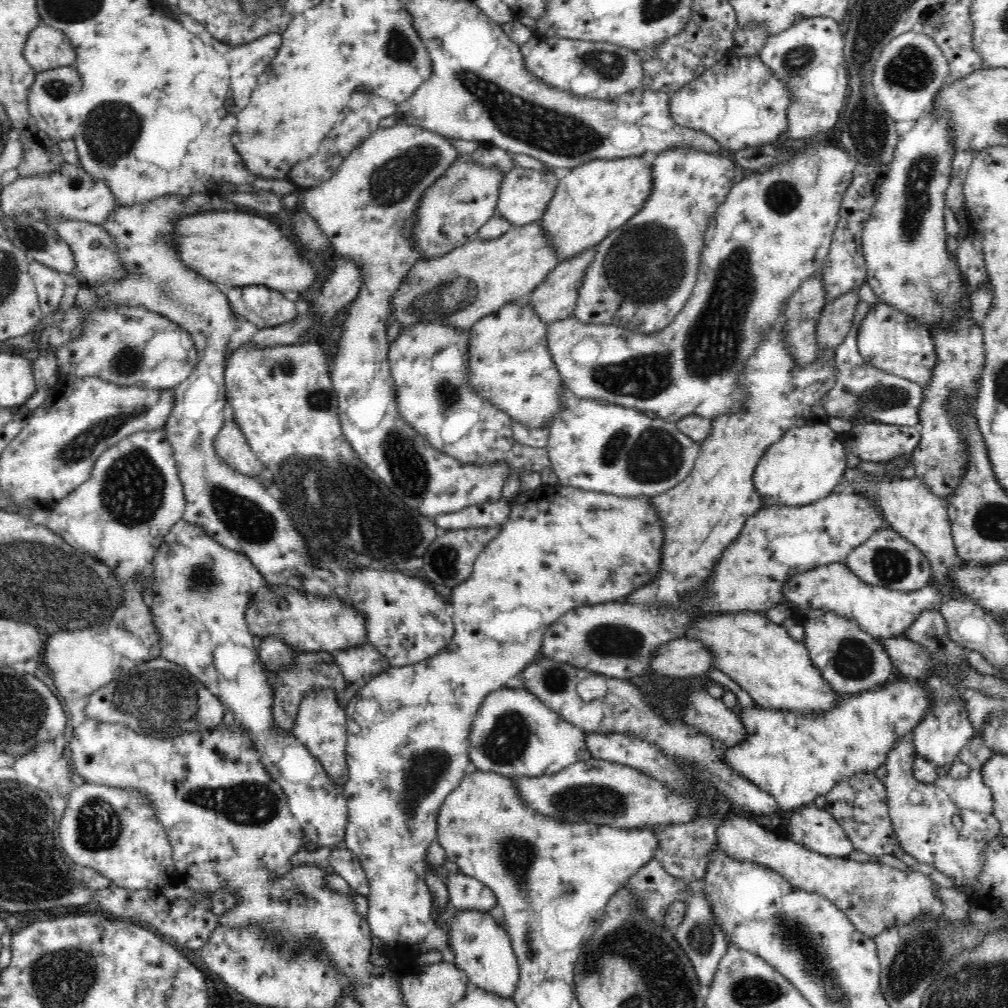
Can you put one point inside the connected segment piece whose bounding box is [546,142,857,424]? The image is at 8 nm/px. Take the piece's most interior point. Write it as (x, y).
(773, 231)

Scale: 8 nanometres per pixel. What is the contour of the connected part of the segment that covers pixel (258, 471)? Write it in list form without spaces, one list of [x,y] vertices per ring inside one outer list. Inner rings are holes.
[[[235,420],[226,422],[213,442],[216,456],[228,466],[259,481],[264,476],[266,467],[262,467],[262,461],[250,449]]]

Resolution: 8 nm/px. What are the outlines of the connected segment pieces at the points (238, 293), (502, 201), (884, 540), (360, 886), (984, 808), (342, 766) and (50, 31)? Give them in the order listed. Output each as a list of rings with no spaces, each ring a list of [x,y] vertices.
[[[266,285],[231,287],[227,292],[227,299],[234,312],[259,329],[290,322],[301,309],[294,296]]]
[[[523,167],[512,168],[500,184],[500,196],[496,204],[496,214],[509,220],[513,226],[524,226],[541,220],[546,205],[555,193],[559,180],[554,171],[538,171]]]
[[[892,528],[874,532],[866,542],[860,544],[858,548],[854,548],[844,562],[866,584],[906,593],[924,588],[932,576],[929,560],[914,544],[908,542]]]
[[[333,849],[329,858],[330,866],[335,874],[341,876],[356,893],[368,897],[369,883],[364,868],[350,849]]]
[[[938,767],[934,784],[945,790],[950,800],[953,800],[960,808],[990,815],[994,812],[992,791],[986,786],[980,775],[971,773],[955,779],[948,774],[946,769]]]
[[[323,688],[319,692],[309,692],[300,704],[294,720],[292,734],[310,754],[322,763],[329,777],[338,784],[344,784],[349,776],[347,766],[347,716],[345,709],[338,705],[334,688]]]
[[[44,22],[38,23],[38,27],[30,32],[23,55],[37,73],[70,66],[77,58],[75,47],[67,36]]]

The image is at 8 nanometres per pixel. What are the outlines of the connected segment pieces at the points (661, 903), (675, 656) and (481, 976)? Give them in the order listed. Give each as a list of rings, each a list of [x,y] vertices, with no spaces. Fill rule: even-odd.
[[[650,860],[644,868],[630,876],[624,888],[634,893],[644,911],[644,917],[654,924],[664,922],[666,909],[671,902],[690,898],[689,882],[671,876],[659,861]]]
[[[684,636],[661,644],[649,664],[652,672],[660,676],[692,677],[713,668],[714,655],[699,640]]]
[[[459,910],[451,927],[450,950],[455,957],[454,964],[468,975],[476,987],[504,999],[513,999],[519,978],[518,961],[506,928],[500,926],[491,914]]]

